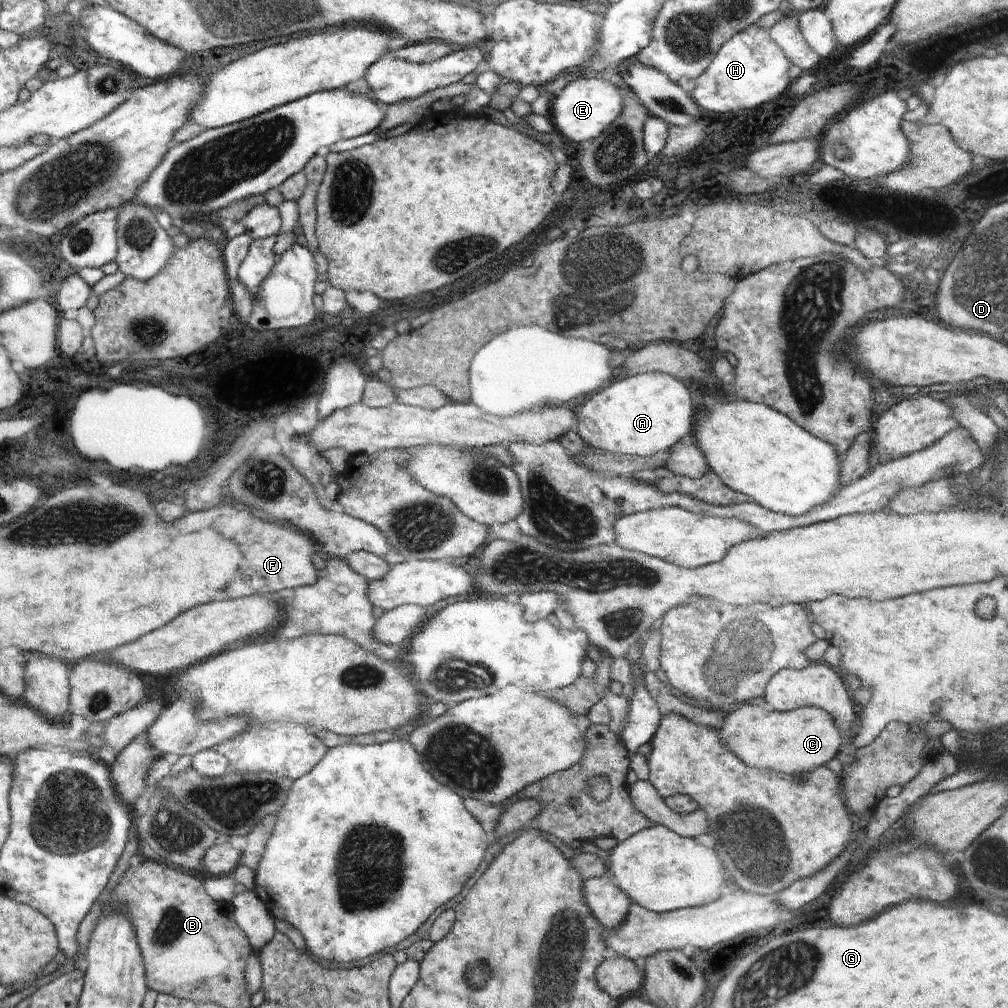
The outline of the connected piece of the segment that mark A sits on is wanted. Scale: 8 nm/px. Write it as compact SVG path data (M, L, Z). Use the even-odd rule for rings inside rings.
M645 372L626 375L614 380L596 396L589 396L586 404L578 410L578 424L574 430L586 445L611 455L642 455L651 457L659 452L667 452L679 440L690 434L695 419L696 403L691 387L673 377L659 372Z

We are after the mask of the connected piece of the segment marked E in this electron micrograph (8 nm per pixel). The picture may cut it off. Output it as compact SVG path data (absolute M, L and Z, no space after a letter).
M584 73L576 80L570 81L562 90L562 94L552 98L551 113L554 126L558 126L560 134L572 142L582 144L594 140L618 118L623 107L622 97L625 91L618 79L607 81Z

